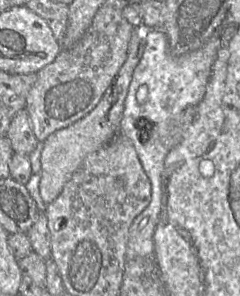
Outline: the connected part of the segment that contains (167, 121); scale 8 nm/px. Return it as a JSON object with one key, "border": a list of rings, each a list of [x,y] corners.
{"border":[[[147,28],[143,55],[134,69],[120,122],[120,134],[132,141],[148,176],[152,196],[149,205],[133,221],[129,230],[126,260],[154,255],[154,232],[161,212],[161,176],[168,153],[164,141],[177,117],[204,97],[212,65],[219,49],[219,30],[200,48],[174,55],[162,29]]]}

